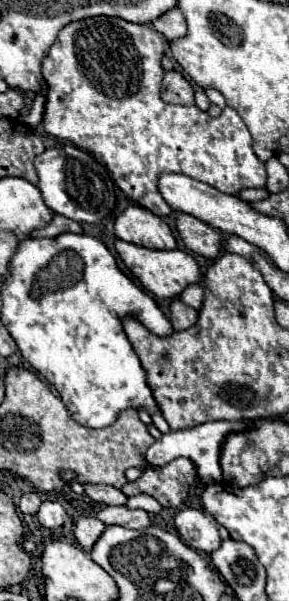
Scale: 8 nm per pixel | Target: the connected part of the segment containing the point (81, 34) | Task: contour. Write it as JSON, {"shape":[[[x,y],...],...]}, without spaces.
{"shape":[[[90,17],[90,19],[80,19],[80,21],[74,21],[70,25],[66,25],[60,33],[58,33],[58,39],[56,43],[48,49],[46,57],[42,59],[42,75],[48,83],[48,95],[46,95],[46,111],[44,111],[44,131],[52,137],[60,137],[60,139],[68,139],[72,141],[76,147],[92,153],[94,157],[98,157],[100,161],[106,163],[106,167],[110,169],[116,185],[128,195],[128,199],[132,199],[134,203],[142,205],[144,209],[152,211],[154,215],[160,215],[160,217],[166,217],[170,215],[170,205],[164,201],[164,197],[160,195],[158,187],[156,187],[156,181],[162,173],[182,173],[182,175],[188,175],[192,179],[198,179],[198,181],[206,181],[208,185],[220,189],[222,193],[230,193],[230,195],[238,195],[242,189],[250,189],[250,187],[266,187],[266,167],[264,163],[254,155],[252,151],[252,139],[250,139],[250,133],[244,125],[244,121],[240,119],[238,111],[230,109],[230,107],[224,107],[222,113],[218,117],[210,117],[206,111],[198,109],[196,105],[170,105],[170,103],[164,103],[160,99],[160,81],[162,81],[162,75],[164,75],[164,69],[160,67],[160,59],[164,55],[164,37],[150,29],[150,25],[136,25],[136,23],[130,23],[130,21],[124,21],[124,19],[116,19],[116,17]]]}

